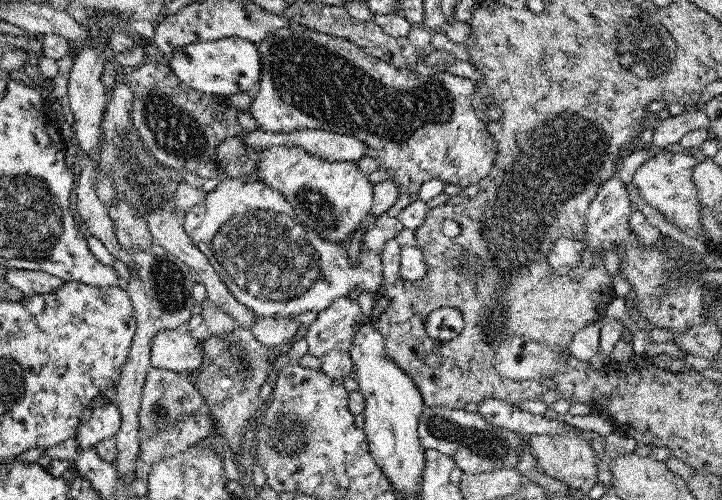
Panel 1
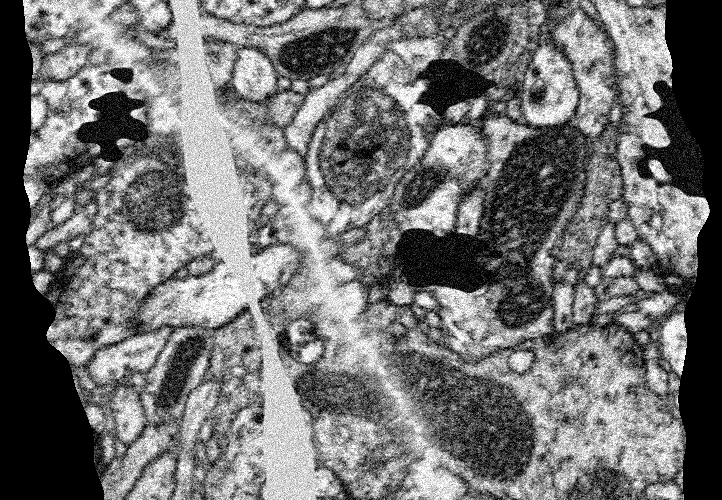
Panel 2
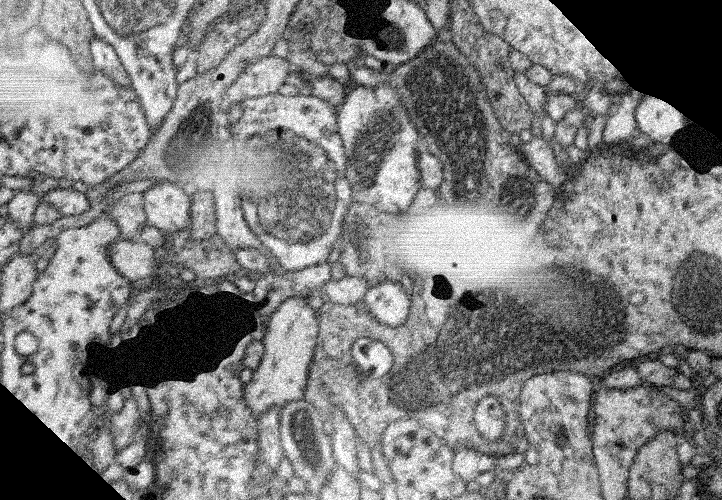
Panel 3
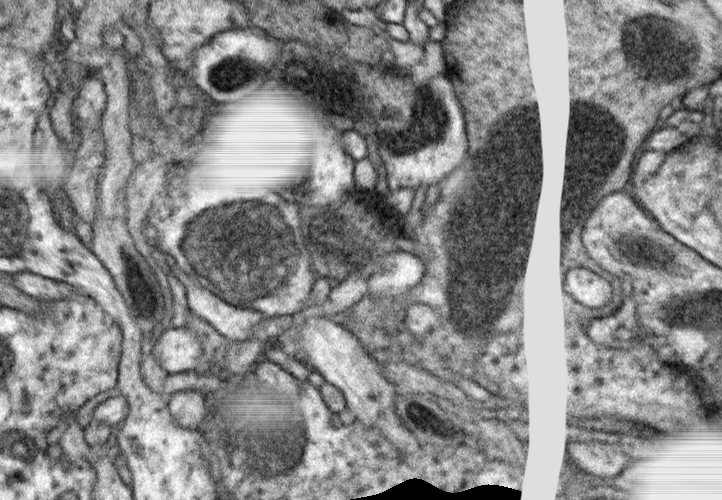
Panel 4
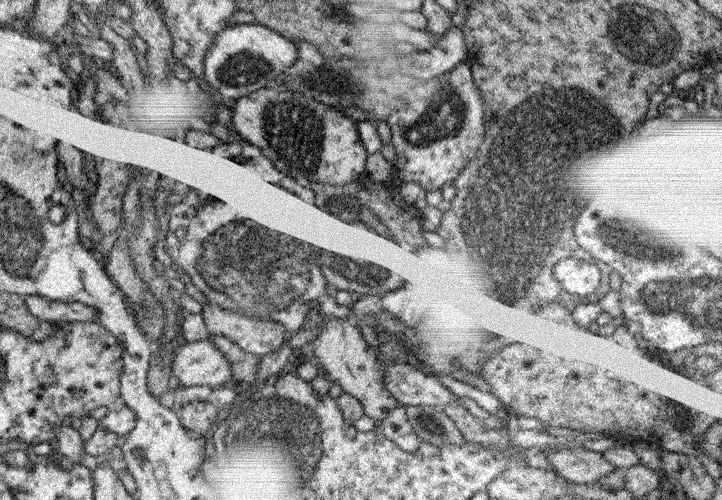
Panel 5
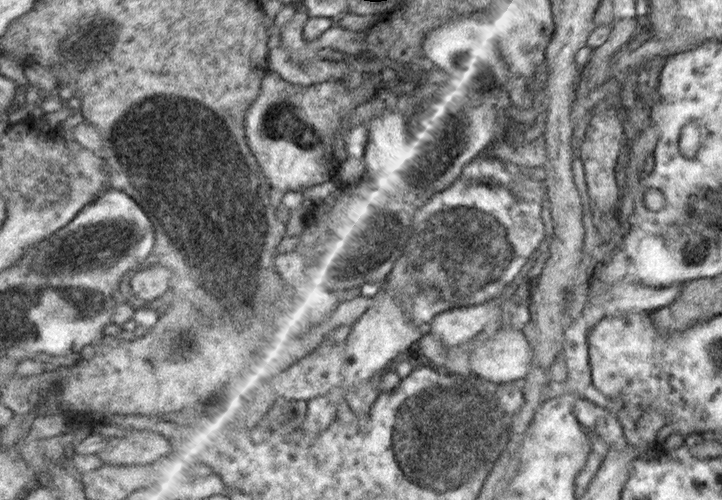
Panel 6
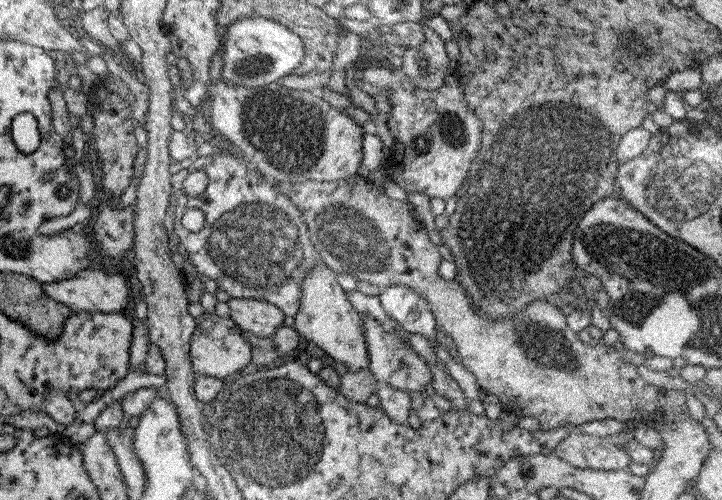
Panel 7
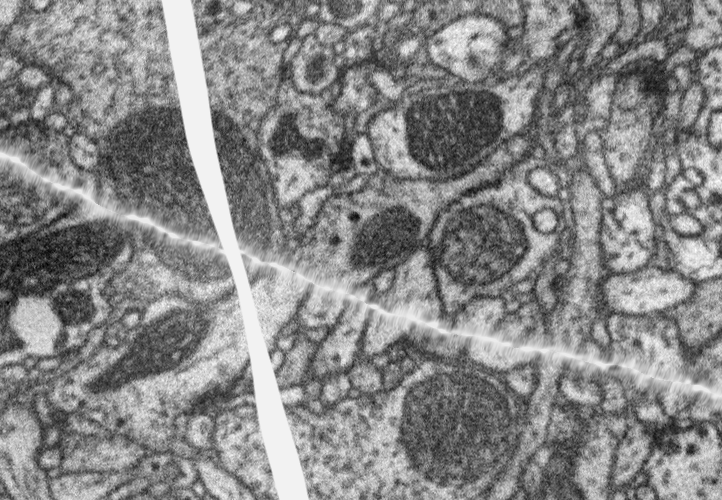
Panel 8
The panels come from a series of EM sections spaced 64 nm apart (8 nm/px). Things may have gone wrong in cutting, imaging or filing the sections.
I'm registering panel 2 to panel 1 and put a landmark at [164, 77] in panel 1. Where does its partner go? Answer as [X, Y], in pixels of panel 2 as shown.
[534, 28]

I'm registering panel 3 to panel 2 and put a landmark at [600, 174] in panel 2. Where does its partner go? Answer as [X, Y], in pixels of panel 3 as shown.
[484, 51]

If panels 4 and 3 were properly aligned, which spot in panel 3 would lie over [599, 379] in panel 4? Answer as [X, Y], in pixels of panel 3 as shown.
[433, 492]

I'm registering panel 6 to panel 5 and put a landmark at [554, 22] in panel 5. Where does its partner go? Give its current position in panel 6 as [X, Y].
[176, 31]

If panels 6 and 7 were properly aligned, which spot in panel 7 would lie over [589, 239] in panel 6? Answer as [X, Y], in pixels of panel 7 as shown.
[128, 233]

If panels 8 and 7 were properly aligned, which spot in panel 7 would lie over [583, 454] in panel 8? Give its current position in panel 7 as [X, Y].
[143, 458]

